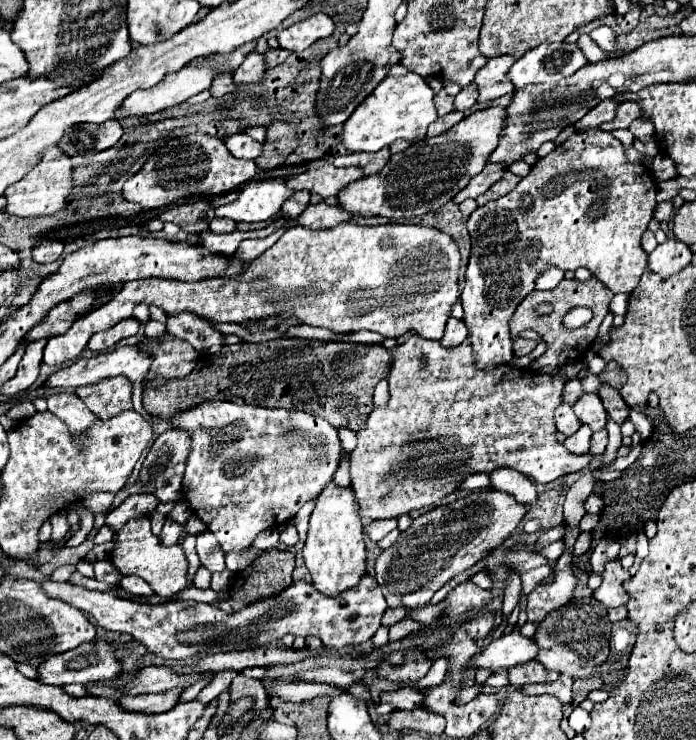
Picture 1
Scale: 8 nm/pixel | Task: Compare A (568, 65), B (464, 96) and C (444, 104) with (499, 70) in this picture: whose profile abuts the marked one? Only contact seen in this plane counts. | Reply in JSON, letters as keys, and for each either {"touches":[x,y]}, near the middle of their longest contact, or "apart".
{"A":{"touches":[506,76]},"B":{"touches":[476,91]},"C":"apart"}

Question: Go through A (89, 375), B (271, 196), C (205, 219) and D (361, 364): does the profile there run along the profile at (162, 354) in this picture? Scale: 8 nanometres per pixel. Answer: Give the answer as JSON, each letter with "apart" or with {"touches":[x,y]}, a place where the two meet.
{"A":{"touches":[149,366]},"B":"apart","C":"apart","D":{"touches":[167,379]}}

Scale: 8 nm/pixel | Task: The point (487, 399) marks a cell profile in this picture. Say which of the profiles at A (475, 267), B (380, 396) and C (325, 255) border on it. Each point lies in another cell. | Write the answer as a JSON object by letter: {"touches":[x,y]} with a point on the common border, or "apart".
{"A":{"touches":[474,358]},"B":{"touches":[388,398]},"C":{"touches":[426,338]}}

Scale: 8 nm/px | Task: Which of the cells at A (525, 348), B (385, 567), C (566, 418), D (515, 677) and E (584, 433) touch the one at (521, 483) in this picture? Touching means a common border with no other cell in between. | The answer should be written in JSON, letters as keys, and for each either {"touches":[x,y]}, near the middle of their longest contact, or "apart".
{"A":"apart","B":{"touches":[510,494]},"C":"apart","D":"apart","E":"apart"}

